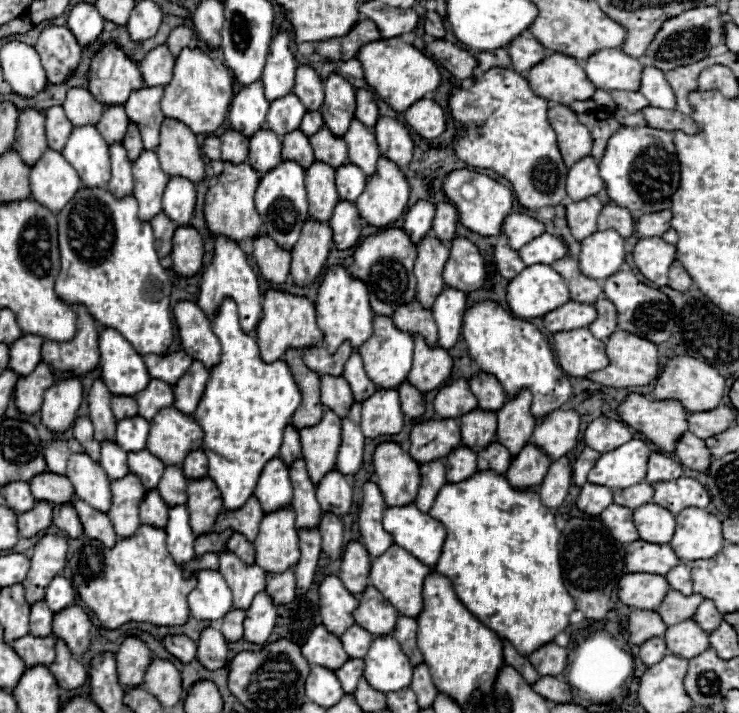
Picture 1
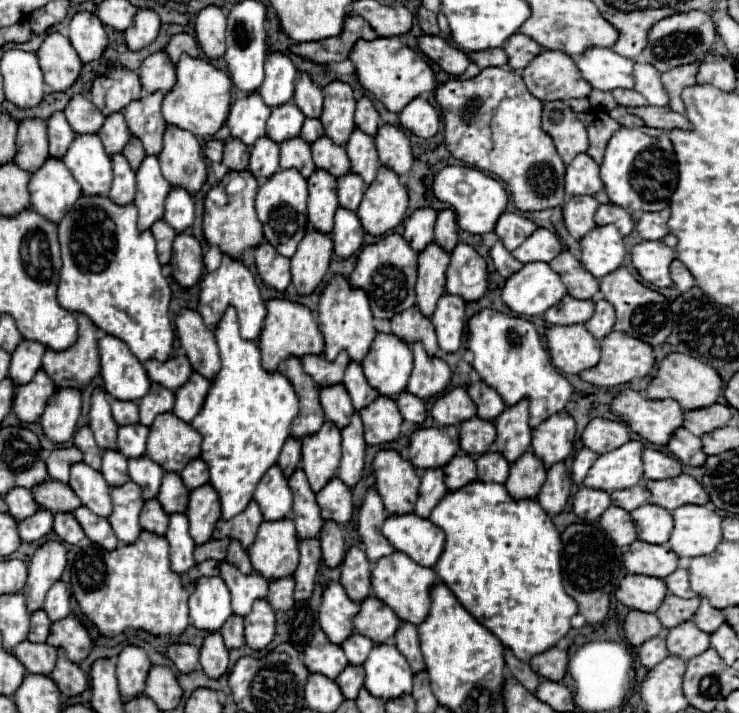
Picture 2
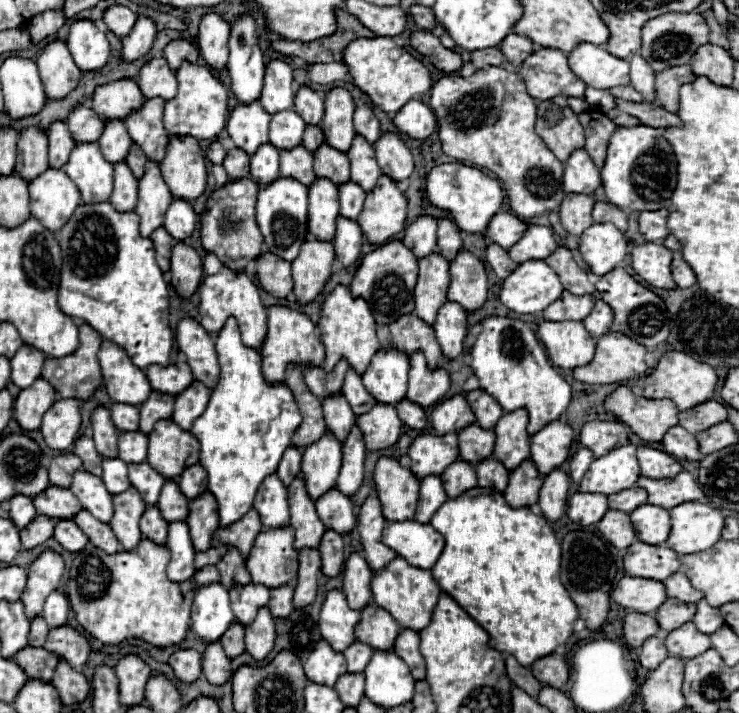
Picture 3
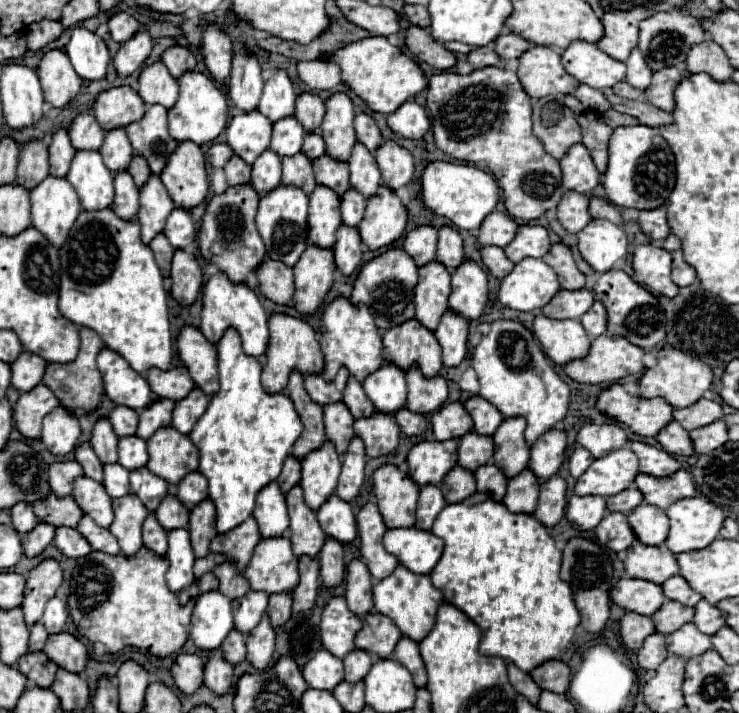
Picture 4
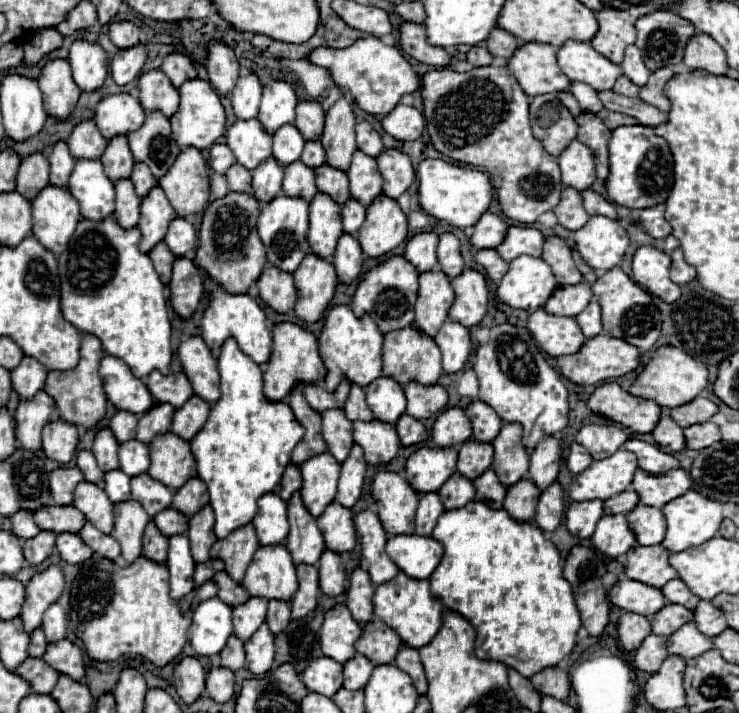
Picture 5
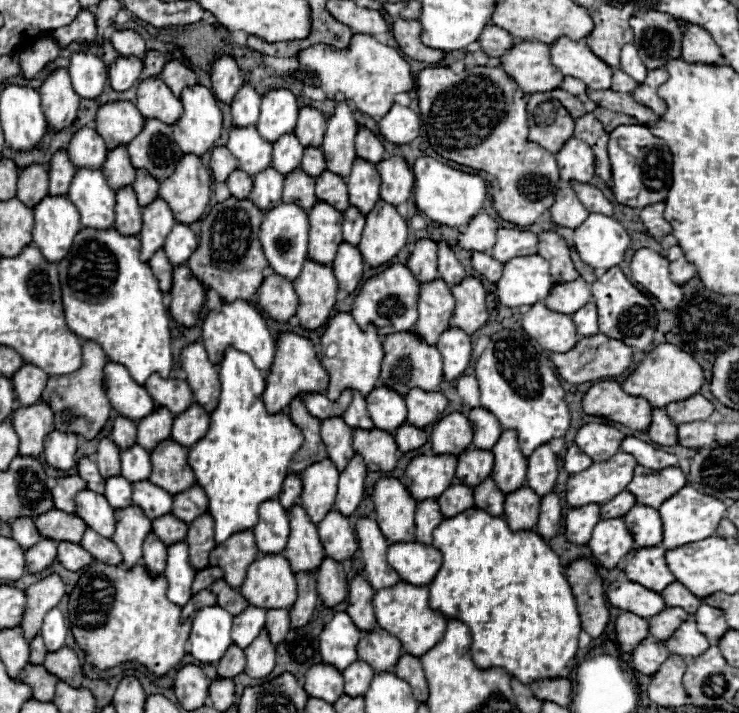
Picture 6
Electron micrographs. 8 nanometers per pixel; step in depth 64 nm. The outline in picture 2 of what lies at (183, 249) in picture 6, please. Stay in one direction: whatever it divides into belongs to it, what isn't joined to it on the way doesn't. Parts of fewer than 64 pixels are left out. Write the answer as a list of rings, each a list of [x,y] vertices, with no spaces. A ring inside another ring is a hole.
[[[172,186],[168,200],[164,200],[164,220],[180,234],[186,232],[194,222],[194,198],[188,190]]]

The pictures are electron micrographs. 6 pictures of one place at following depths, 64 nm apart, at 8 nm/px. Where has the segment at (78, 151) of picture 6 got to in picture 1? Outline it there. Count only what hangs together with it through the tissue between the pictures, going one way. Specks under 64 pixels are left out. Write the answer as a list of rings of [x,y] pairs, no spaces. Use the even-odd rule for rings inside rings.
[[[70,88],[62,106],[72,124],[96,124],[104,112],[104,106],[90,94],[88,88]]]

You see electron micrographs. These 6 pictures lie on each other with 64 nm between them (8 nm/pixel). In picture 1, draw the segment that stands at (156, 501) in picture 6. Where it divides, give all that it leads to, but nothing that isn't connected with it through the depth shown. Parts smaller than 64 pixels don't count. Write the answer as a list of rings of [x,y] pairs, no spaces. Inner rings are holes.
[[[144,448],[144,452],[128,452],[128,468],[140,478],[144,490],[148,492],[158,486],[166,466],[162,460],[156,460],[148,448]]]

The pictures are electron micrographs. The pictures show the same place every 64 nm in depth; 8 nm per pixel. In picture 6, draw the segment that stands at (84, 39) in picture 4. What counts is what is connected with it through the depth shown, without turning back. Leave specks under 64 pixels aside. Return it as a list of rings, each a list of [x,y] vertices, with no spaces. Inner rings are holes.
[[[76,50],[70,58],[68,72],[72,88],[82,98],[96,98],[102,92],[108,78],[102,58],[92,54],[90,50]]]

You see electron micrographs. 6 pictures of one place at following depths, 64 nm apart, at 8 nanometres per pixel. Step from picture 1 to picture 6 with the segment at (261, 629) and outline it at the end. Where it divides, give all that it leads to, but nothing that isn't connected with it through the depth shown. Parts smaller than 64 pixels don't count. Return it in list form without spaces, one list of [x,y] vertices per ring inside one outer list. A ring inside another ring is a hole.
[[[266,628],[260,630],[260,636],[256,636],[256,640],[244,652],[246,652],[244,672],[250,678],[264,678],[272,672],[276,654],[274,654],[274,644],[270,642],[270,636],[268,636]]]

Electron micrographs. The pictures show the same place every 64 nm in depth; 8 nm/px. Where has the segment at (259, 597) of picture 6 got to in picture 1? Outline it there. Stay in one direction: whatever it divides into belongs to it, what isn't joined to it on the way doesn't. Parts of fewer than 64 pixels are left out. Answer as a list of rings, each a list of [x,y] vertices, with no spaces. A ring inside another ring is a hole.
[[[292,506],[264,514],[254,546],[256,564],[266,572],[284,572],[298,562],[300,548]]]

